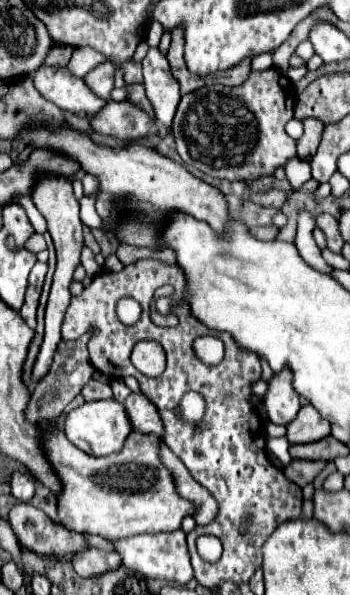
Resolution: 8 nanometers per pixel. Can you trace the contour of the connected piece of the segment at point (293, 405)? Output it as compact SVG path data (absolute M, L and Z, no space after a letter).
M284 370L280 372L280 376L276 374L270 382L270 388L268 388L268 394L264 396L264 406L266 406L266 412L268 412L268 418L274 422L274 424L290 424L298 410L300 410L300 396L296 396L292 384L290 384L290 372Z

